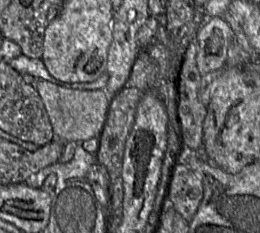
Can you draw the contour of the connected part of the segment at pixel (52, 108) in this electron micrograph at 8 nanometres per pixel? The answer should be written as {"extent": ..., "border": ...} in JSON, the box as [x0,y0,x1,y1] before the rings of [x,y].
{"extent":[30,79,111,143],"border":[[[36,79],[30,85],[34,87],[42,99],[56,139],[61,142],[81,143],[85,140],[99,137],[111,103],[103,89],[70,89],[41,79]]]}

